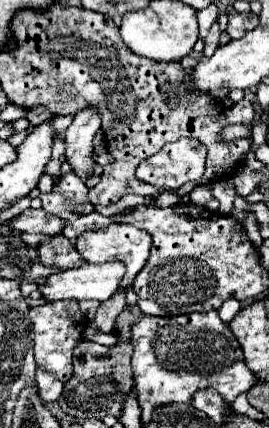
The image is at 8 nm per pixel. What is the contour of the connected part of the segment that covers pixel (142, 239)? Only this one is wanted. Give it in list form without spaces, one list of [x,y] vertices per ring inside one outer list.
[[[109,224],[107,228],[101,228],[97,232],[85,232],[75,240],[75,248],[81,254],[81,258],[89,264],[103,264],[103,262],[123,262],[125,264],[125,276],[123,282],[119,284],[119,290],[127,290],[137,272],[145,266],[147,258],[149,258],[149,250],[151,250],[151,236],[131,224]]]

